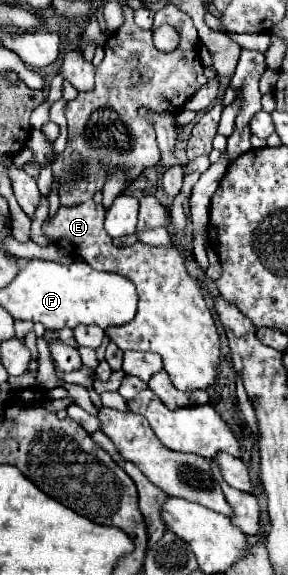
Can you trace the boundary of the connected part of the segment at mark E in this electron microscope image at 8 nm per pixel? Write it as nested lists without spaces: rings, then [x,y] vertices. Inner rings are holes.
[[[93,200],[77,206],[59,206],[57,214],[43,224],[43,234],[67,254],[85,260],[89,266],[121,274],[135,284],[139,294],[139,308],[135,318],[121,326],[109,326],[105,336],[121,350],[161,354],[163,366],[179,390],[203,390],[211,386],[215,382],[219,364],[219,334],[199,286],[185,270],[179,250],[157,248],[143,242],[117,248],[103,228],[103,218],[103,204]]]

